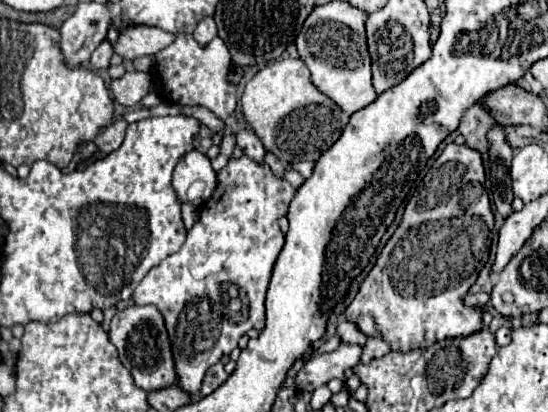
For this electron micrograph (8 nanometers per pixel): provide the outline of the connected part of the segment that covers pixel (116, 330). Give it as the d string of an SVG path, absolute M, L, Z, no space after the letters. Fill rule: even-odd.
M131 304L129 308L117 312L111 320L109 340L117 348L121 364L125 364L129 368L129 372L135 380L135 386L139 386L141 390L153 392L153 390L161 390L161 388L177 384L179 376L175 372L171 342L167 336L163 314L157 310L157 306Z

